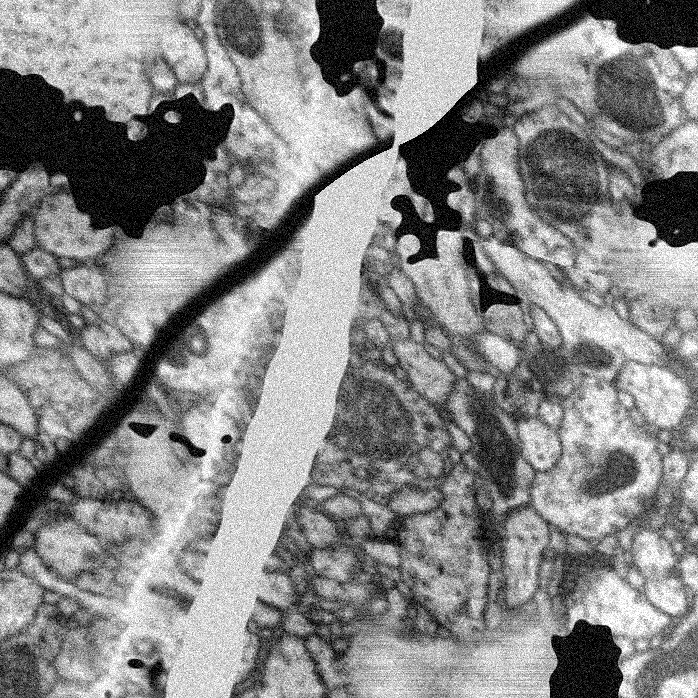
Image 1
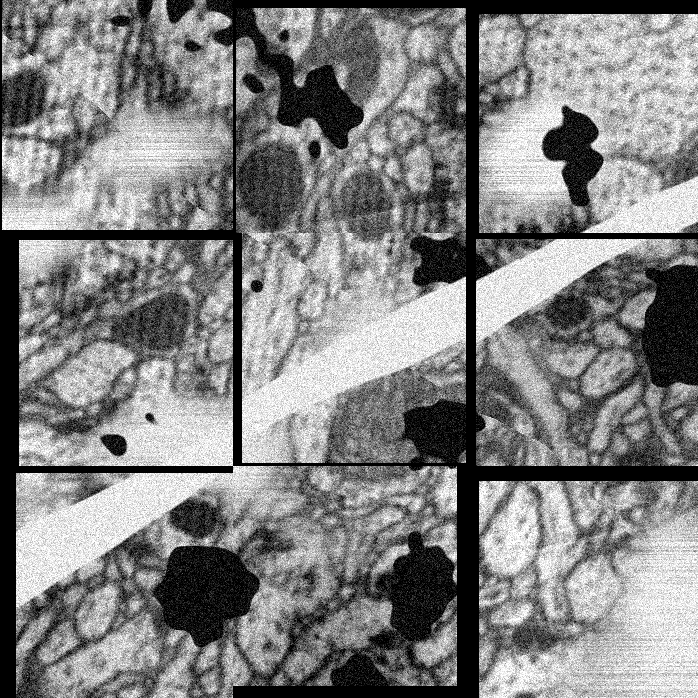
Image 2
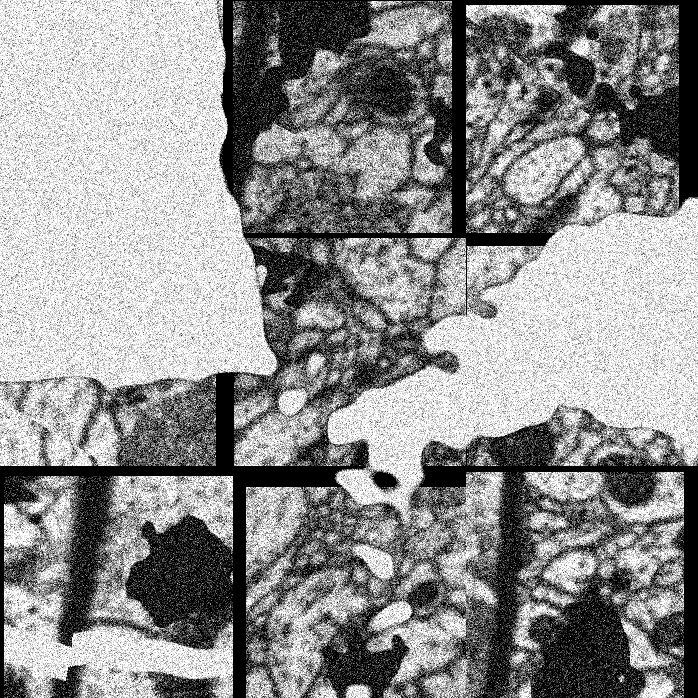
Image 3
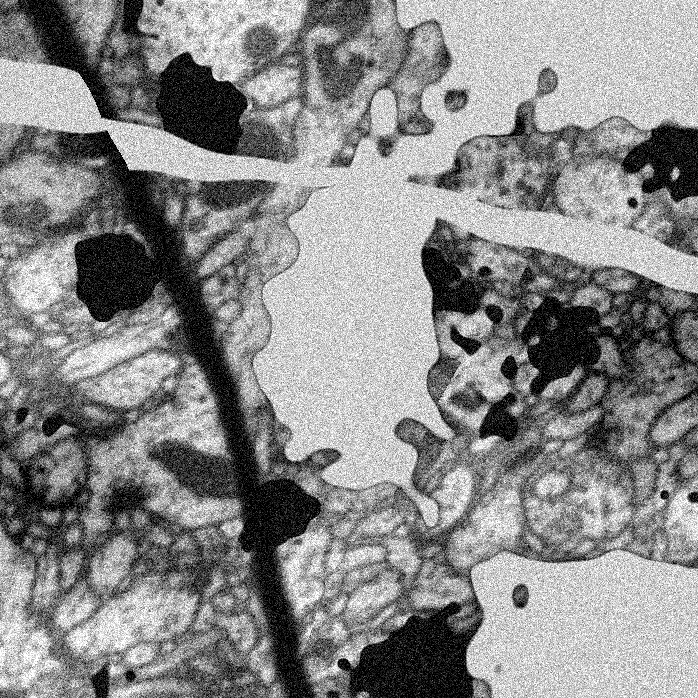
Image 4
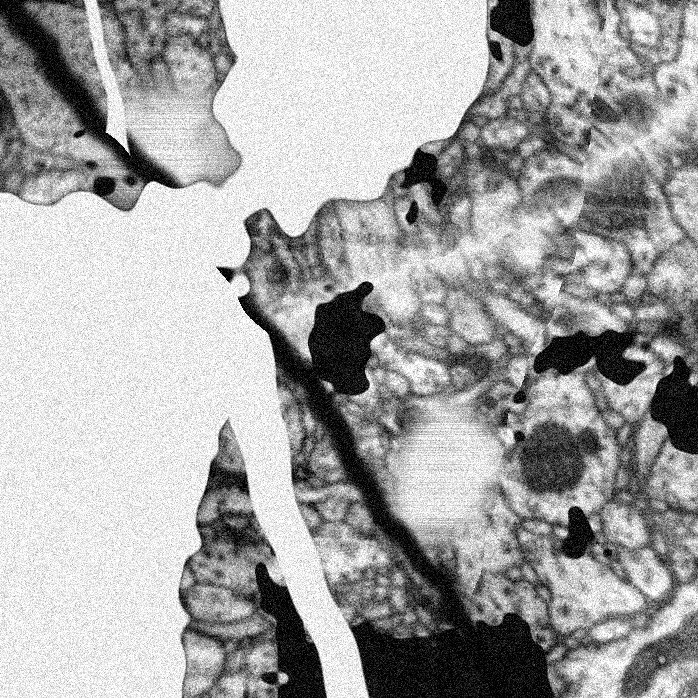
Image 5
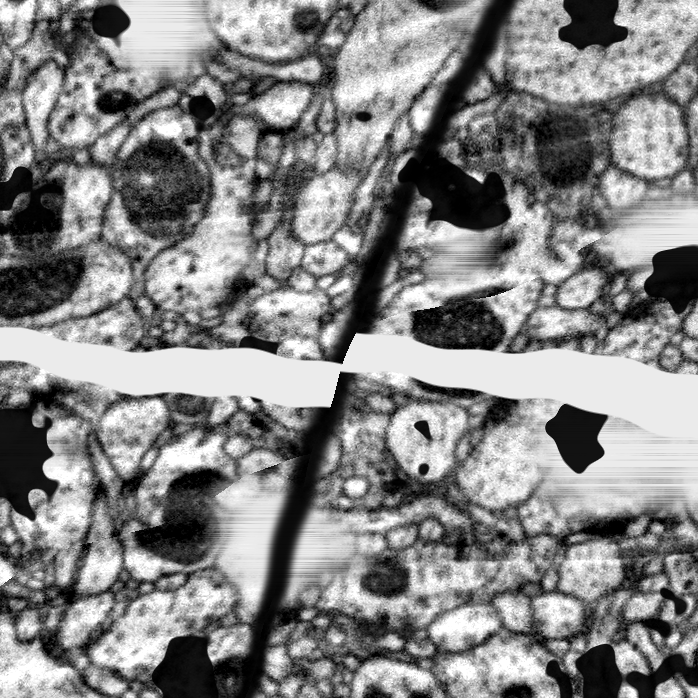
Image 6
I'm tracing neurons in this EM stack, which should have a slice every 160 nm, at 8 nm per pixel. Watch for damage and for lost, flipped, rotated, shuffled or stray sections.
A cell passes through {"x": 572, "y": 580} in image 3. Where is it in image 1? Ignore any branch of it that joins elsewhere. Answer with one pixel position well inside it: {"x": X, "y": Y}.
{"x": 88, "y": 285}

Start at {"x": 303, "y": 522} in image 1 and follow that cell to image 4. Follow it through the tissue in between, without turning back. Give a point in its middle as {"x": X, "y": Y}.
{"x": 382, "y": 589}

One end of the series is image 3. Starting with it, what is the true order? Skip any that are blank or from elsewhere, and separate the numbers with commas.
3, 2, 4, 1, 5, 6

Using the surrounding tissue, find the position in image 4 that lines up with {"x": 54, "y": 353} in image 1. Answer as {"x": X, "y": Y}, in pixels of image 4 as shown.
{"x": 647, "y": 351}

